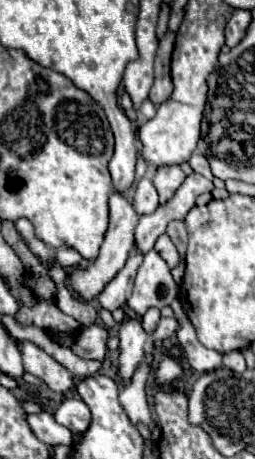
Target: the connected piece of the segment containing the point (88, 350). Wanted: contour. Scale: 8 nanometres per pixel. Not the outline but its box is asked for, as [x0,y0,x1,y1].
[71,324,109,360]

